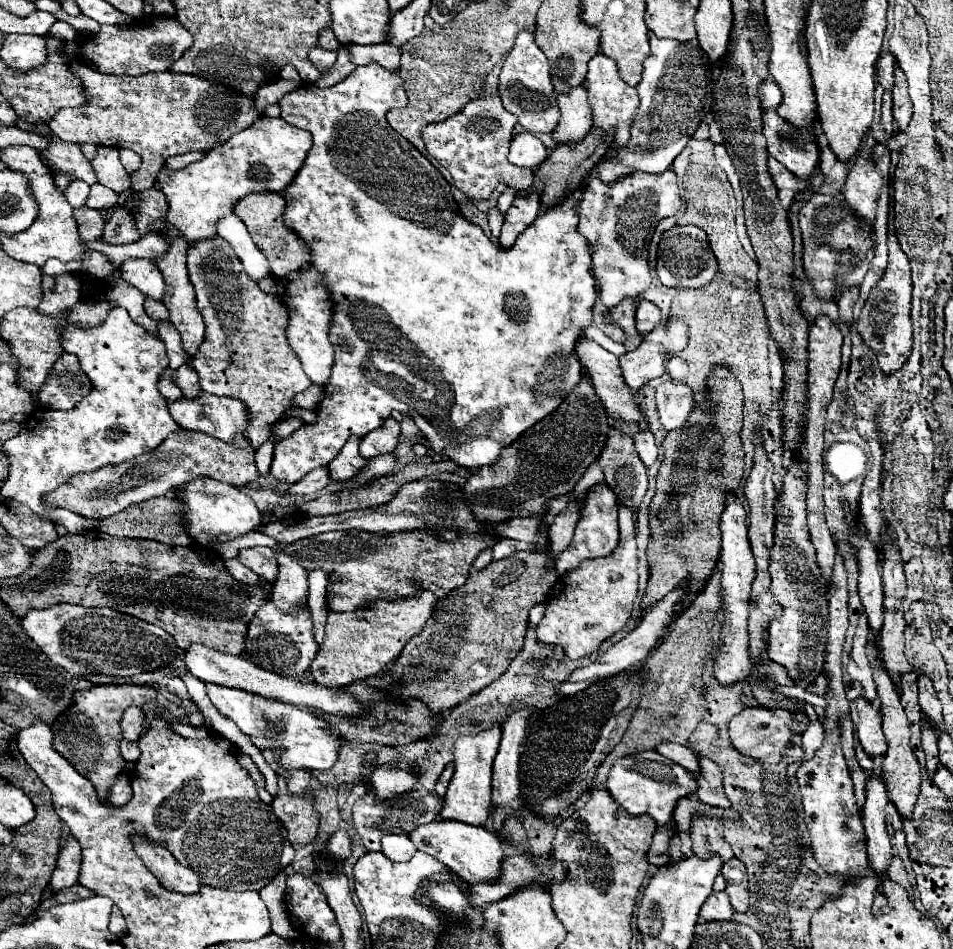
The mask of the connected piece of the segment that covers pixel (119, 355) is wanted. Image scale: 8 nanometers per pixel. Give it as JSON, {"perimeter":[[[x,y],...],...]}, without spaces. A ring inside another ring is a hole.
{"perimeter":[[[113,308],[103,324],[93,328],[67,326],[61,336],[63,350],[75,354],[83,372],[91,380],[91,392],[71,410],[37,408],[27,416],[25,430],[3,444],[9,460],[9,476],[1,486],[5,500],[29,506],[37,516],[61,524],[57,534],[87,534],[101,520],[81,518],[67,508],[47,506],[45,494],[57,490],[73,474],[93,472],[101,466],[123,464],[149,450],[155,450],[167,436],[181,432],[167,410],[165,398],[157,390],[157,378],[169,364],[165,344],[135,324],[127,310]]]}

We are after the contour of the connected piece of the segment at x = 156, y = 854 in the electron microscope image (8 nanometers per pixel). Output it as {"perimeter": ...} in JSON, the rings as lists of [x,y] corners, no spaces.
{"perimeter":[[[135,834],[135,852],[169,890],[177,890],[183,894],[193,894],[199,890],[199,876],[193,870],[181,866],[169,850],[149,840],[145,834]]]}

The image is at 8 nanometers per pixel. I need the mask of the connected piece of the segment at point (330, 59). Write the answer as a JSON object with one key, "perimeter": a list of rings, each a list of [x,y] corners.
{"perimeter":[[[313,48],[311,52],[309,52],[309,60],[317,66],[317,70],[319,72],[327,72],[333,64],[335,64],[335,60],[337,60],[337,52],[323,52],[323,48]]]}

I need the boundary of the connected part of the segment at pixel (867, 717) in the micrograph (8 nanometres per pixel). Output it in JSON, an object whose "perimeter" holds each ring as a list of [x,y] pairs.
{"perimeter":[[[857,698],[855,706],[859,712],[857,736],[865,754],[869,758],[885,754],[885,736],[881,732],[881,712],[865,698]]]}

